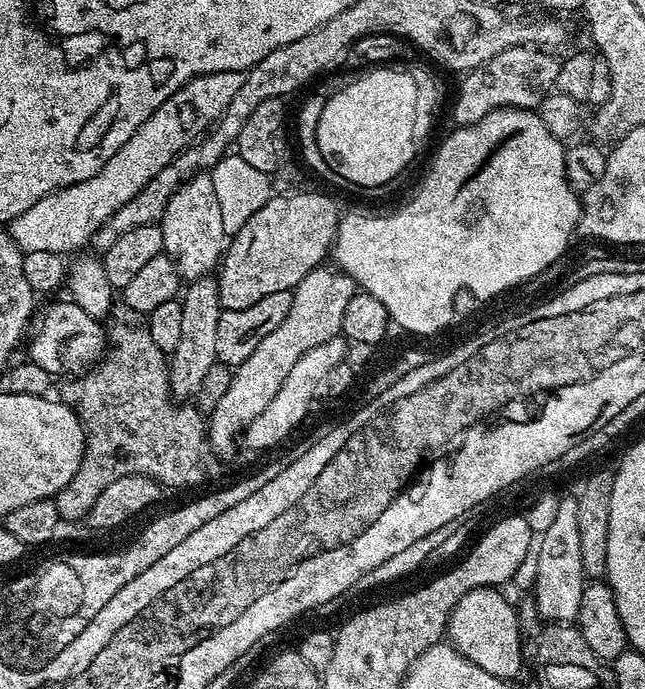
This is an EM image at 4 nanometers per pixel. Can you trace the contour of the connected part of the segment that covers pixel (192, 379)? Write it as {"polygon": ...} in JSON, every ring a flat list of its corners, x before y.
{"polygon":[[212,278,191,281,183,289,182,303,184,305,184,338,180,343,180,349,174,354,174,363,170,368,177,393,198,391,203,386,204,379,211,374,212,367,218,364,218,326,222,311,219,283]]}

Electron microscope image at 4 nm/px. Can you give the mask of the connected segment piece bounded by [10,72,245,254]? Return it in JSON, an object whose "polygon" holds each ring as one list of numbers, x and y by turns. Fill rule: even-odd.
{"polygon":[[221,72,197,76,192,83,183,85,185,101,181,98,167,100,146,122,142,122,142,126,138,126,130,142,126,142,126,146,122,146,122,150,118,150,118,154,114,154,114,158,110,158,94,178,52,192,12,221,10,235,21,252,54,250,72,254,75,248,87,245,119,208,126,206,130,198,137,196,165,166,177,159,176,155,188,140,188,124,184,121,188,104,192,104,194,115,209,116,212,122,219,121,236,92,242,90,244,78,242,72]]}

